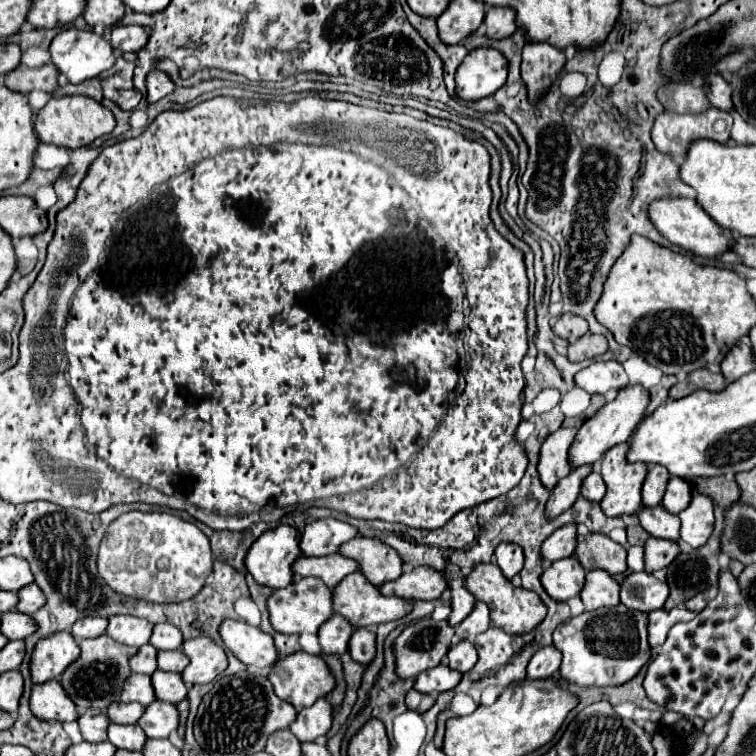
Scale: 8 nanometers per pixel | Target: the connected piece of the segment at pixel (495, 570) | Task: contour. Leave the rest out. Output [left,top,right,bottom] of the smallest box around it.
[464,563,546,633]

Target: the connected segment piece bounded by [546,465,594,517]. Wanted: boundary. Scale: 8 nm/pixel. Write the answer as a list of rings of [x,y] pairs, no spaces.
[[[582,465],[582,467],[574,467],[564,479],[560,479],[556,483],[556,487],[552,489],[552,495],[546,503],[546,513],[550,517],[560,515],[562,511],[566,511],[568,507],[572,507],[572,503],[578,499],[580,495],[580,485],[586,479],[588,473],[592,473],[594,465]]]

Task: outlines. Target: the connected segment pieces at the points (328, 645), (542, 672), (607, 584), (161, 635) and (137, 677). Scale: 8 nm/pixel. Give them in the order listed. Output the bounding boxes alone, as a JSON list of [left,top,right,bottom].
[[318,615,352,655],[528,645,562,679],[580,569,620,611],[150,623,184,651],[118,673,156,705]]

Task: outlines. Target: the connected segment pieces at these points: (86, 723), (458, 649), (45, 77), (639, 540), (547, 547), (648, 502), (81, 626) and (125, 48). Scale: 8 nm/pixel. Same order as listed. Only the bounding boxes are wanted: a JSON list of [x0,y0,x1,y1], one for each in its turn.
[[78,707,110,743],[446,641,478,673],[6,63,60,93],[626,525,650,545],[542,525,576,563],[642,465,670,507],[72,617,108,639],[112,25,148,53]]

